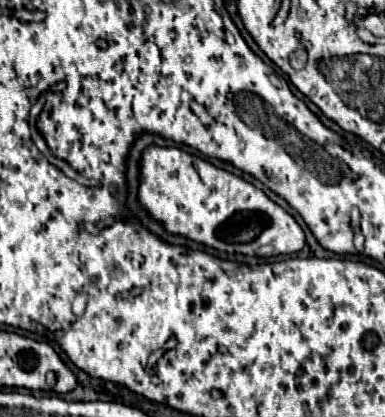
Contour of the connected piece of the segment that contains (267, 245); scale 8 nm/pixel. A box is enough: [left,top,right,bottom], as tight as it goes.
[139,146,305,256]

